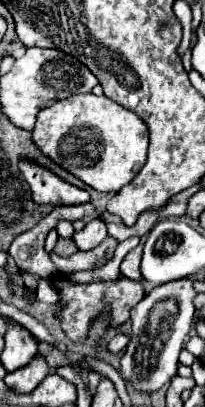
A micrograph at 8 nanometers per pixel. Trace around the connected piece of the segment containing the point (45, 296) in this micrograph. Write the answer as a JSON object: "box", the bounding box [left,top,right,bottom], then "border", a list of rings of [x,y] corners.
{"box":[36,280,58,306],"border":[[[40,280],[38,290],[36,290],[36,296],[38,296],[38,300],[40,300],[40,302],[52,304],[52,306],[54,306],[54,302],[58,300],[58,294],[56,294],[54,286],[50,284],[50,280]]]}

